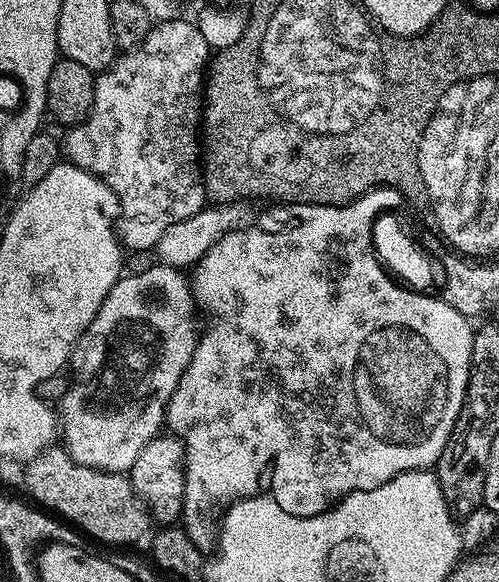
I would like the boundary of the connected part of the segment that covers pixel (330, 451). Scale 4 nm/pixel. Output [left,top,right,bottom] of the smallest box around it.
[165,186,475,552]

